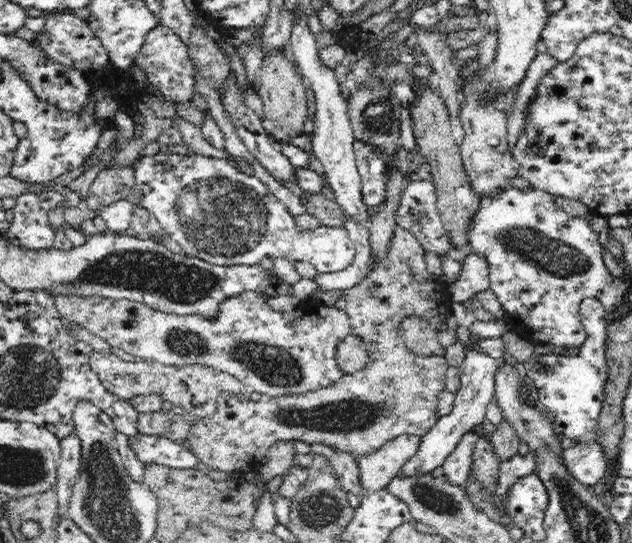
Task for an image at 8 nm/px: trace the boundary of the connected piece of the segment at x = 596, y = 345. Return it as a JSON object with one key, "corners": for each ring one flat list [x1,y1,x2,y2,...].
{"corners":[[596,297,581,300,578,306,580,322,587,330,587,339,574,357,565,355,534,355,522,362,521,370,533,381,539,402,545,407,546,417,555,432,583,442,594,441,594,424,600,414,604,388,608,380,608,365,604,356,607,339,607,317,603,304]]}

